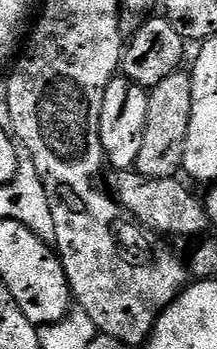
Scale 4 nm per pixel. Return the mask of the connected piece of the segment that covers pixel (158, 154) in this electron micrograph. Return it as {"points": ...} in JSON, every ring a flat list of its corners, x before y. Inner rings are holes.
{"points":[[179,71,168,75,164,83,149,90,148,123,144,123,144,143,140,143,140,155,136,172,152,179,178,177,184,159,184,147,188,139,188,123,192,119,192,79,190,73]]}

